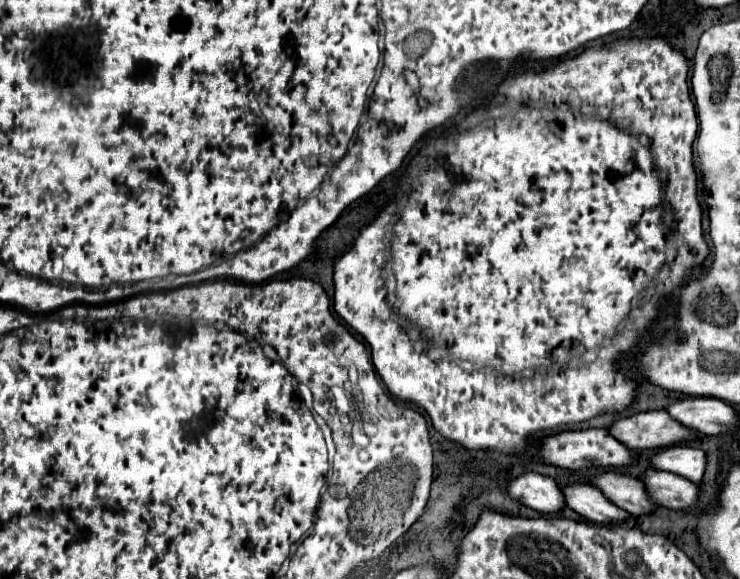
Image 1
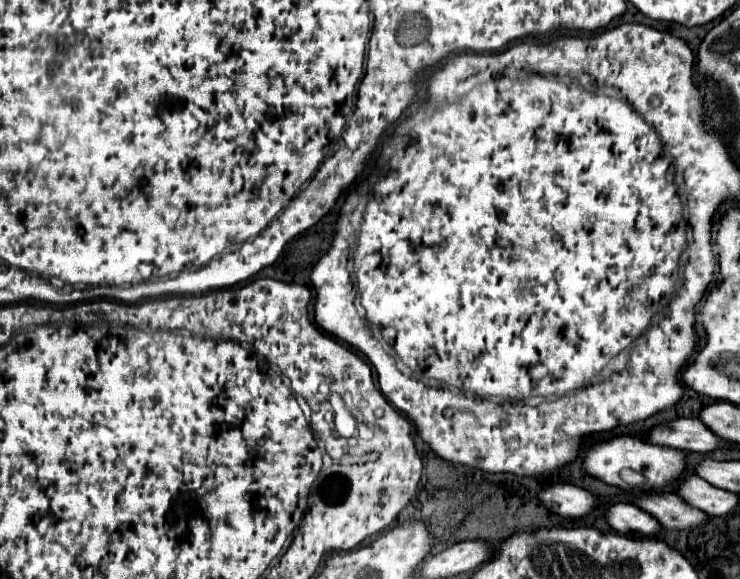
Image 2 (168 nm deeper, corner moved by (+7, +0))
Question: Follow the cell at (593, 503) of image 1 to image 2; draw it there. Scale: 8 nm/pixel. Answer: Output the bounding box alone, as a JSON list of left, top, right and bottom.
[605,502,661,536]

